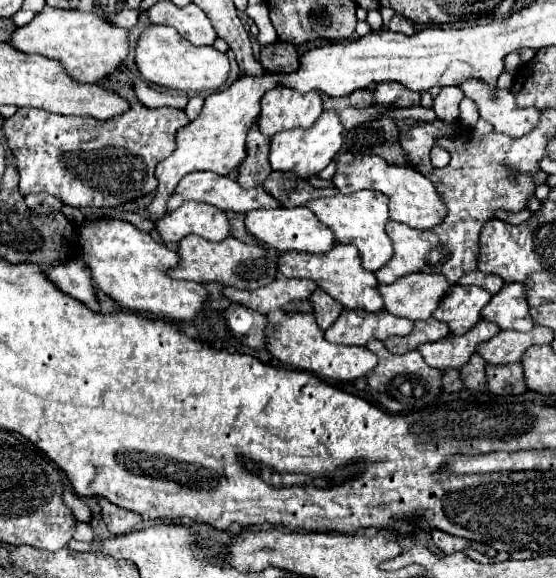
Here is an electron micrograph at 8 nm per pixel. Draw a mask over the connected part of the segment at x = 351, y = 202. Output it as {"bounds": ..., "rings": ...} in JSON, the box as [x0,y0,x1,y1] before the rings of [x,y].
{"bounds":[305,191,393,271],"rings":[[[357,191],[351,195],[333,195],[333,197],[321,197],[305,203],[315,217],[333,233],[335,243],[351,243],[359,249],[361,267],[365,271],[377,271],[381,269],[393,253],[393,243],[385,235],[385,223],[389,221],[389,201],[385,201],[383,193],[377,191]]]}

